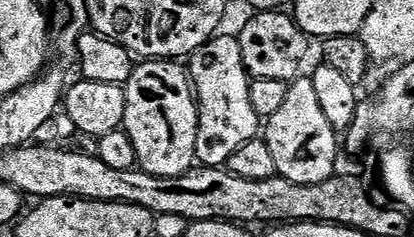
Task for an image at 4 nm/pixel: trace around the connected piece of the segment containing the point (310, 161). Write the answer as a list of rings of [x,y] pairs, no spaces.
[[[301,75],[290,84],[287,100],[283,107],[275,111],[263,125],[263,140],[267,147],[271,147],[271,155],[275,159],[277,176],[285,177],[291,183],[300,185],[318,185],[327,178],[334,176],[337,165],[337,149],[339,153],[339,134],[333,130],[331,123],[327,123],[327,115],[323,115],[323,106],[319,103],[312,76]]]

